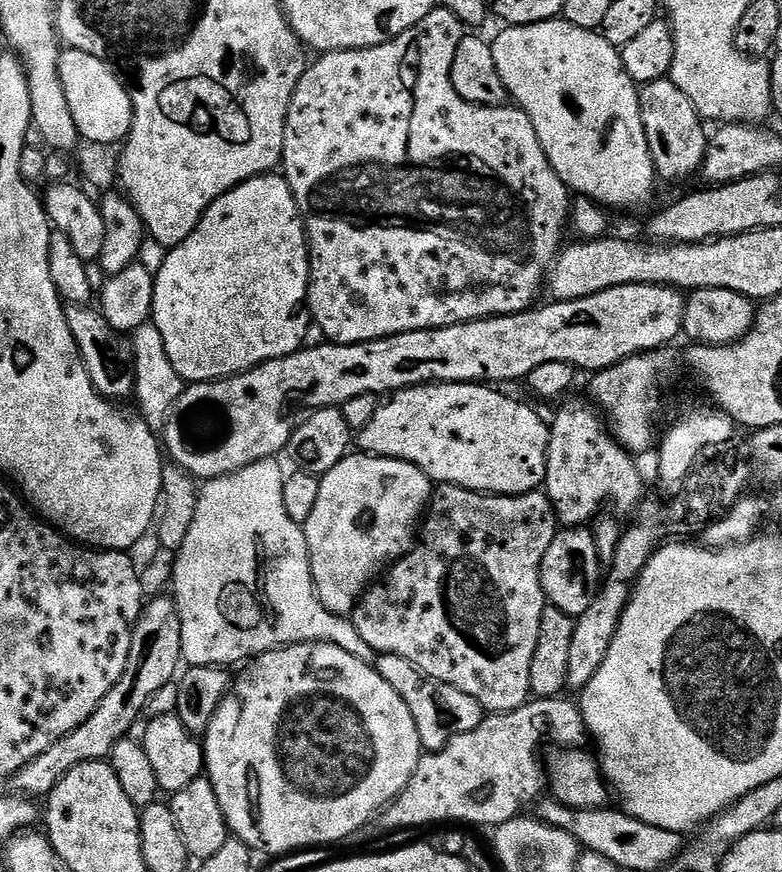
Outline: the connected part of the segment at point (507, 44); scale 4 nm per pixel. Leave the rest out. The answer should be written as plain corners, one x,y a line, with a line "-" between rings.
557,18
530,26
505,27
491,41
494,63
509,97
517,100
519,111
525,112
542,142
542,150
554,166
558,178
577,197
593,200
605,210
644,208
656,192
658,177
650,158
646,130
642,130
638,85
622,66
620,49
615,48
599,31
579,28
568,20

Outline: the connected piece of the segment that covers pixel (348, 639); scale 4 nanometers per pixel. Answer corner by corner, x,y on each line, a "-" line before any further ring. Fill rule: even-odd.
276,458
259,460
242,470
209,480
199,489
190,530
187,531
181,548
174,553
176,565
172,568
173,584
172,589
170,589
171,595
176,602
178,618
182,622
183,659
190,662
193,668
210,666
211,664
219,664
221,666
233,666
232,664
236,664
235,666
240,666
275,648
284,648
288,644
318,642
319,644
338,646
342,650
346,650
346,654
354,654
354,658
358,658
367,664
375,665
377,652
370,646
366,646
366,642
362,642
362,634
358,634
358,630
352,624
351,619
348,616
335,616
333,612
328,612
318,598
316,587
314,586
314,578
310,570
310,554
308,553
306,534
301,524
294,522
290,518
290,514
286,514
286,506
282,502
282,486
284,485
286,472
285,469
280,469
280,462

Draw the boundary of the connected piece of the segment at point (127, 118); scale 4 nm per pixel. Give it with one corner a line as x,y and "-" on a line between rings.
65,47
60,54
58,74
62,90
66,94
66,102
70,102
74,126
78,126
80,135
85,141
119,145
128,139
128,132
132,129
132,98
113,65
106,63
102,58
94,58
94,54
86,54
86,50

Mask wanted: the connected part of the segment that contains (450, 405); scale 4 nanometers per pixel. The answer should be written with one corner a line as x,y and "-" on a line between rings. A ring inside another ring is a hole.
420,384
417,388
404,388
400,392
391,393
381,403
380,409
366,422
366,426
358,433
359,451
370,456
385,456
391,460
410,462
418,466
428,479
437,485
453,484
471,492
487,492
489,496
521,496
527,492
535,492
543,485
546,478
546,458
548,457
548,430
547,419
543,420
534,409
512,396
503,396
503,391
487,384

